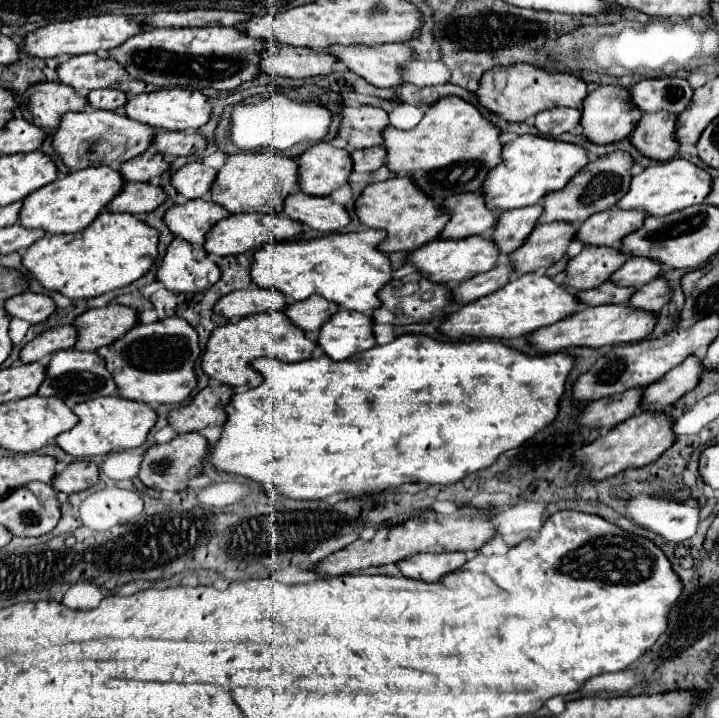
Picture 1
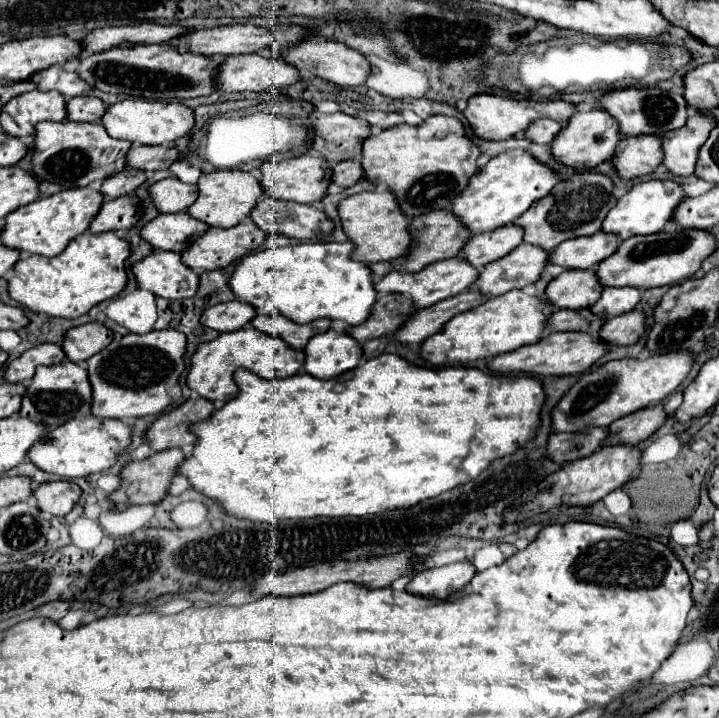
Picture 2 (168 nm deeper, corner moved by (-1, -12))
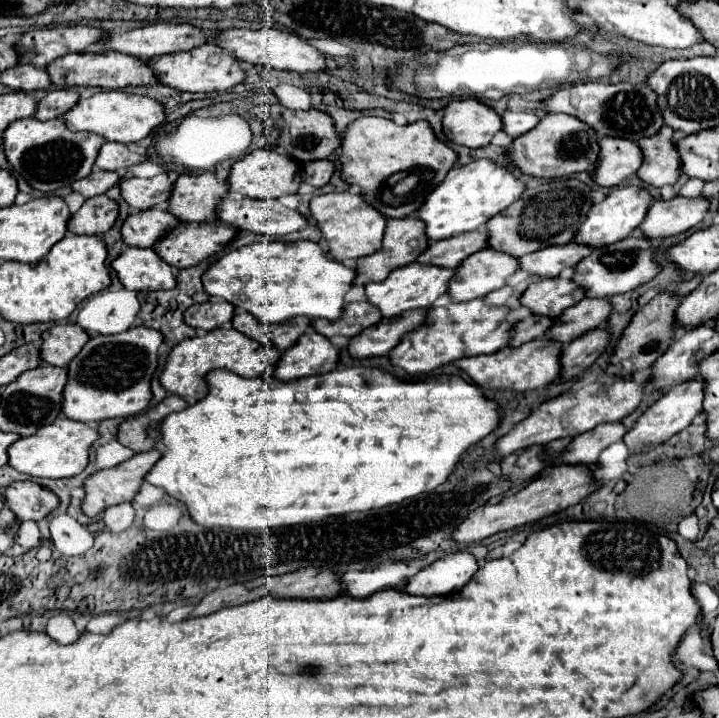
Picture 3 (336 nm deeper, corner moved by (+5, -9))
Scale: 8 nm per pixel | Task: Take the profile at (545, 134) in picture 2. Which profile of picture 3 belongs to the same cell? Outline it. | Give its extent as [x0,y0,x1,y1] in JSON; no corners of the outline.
[502,111,540,137]

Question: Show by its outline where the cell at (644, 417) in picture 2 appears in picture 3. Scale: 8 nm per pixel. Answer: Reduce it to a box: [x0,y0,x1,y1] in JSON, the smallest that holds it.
[560,423,628,465]

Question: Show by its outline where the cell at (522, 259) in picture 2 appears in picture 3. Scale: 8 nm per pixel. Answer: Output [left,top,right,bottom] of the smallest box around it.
[448,249,518,301]

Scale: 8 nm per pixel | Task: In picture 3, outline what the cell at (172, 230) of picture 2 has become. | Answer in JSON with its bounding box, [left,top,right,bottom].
[122,209,178,247]

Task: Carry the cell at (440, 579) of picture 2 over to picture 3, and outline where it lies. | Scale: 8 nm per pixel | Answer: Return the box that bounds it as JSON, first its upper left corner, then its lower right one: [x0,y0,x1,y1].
[406,553,478,595]

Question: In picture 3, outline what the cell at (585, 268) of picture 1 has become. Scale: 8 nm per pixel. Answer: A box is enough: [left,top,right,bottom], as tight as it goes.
[520,279,584,317]

